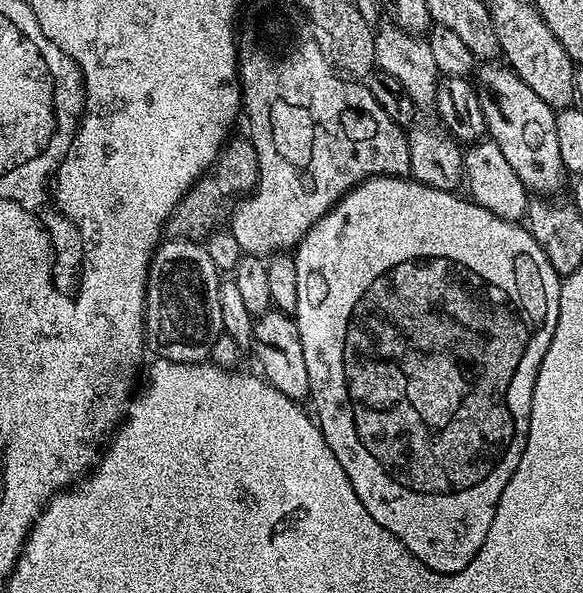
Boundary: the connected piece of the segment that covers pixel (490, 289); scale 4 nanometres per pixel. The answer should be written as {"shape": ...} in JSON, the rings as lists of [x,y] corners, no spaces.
{"shape":[[[374,176],[370,180],[363,180],[349,192],[345,192],[340,203],[332,207],[302,237],[294,249],[294,255],[299,288],[299,300],[294,319],[298,326],[298,334],[302,338],[302,354],[306,358],[306,370],[310,373],[310,390],[312,391],[310,404],[316,407],[314,419],[320,426],[320,432],[326,438],[330,450],[334,450],[334,458],[338,458],[338,462],[342,462],[342,470],[346,470],[346,478],[350,478],[350,482],[354,486],[354,494],[358,494],[362,506],[366,506],[366,510],[370,510],[370,518],[374,518],[374,522],[378,522],[378,526],[390,530],[390,534],[394,534],[394,538],[398,538],[398,542],[402,542],[402,546],[406,546],[406,550],[410,550],[410,554],[414,554],[414,558],[418,558],[418,562],[422,562],[432,572],[447,574],[462,570],[471,562],[474,554],[478,554],[482,542],[486,542],[490,522],[494,522],[498,498],[502,498],[502,490],[506,490],[506,482],[510,482],[514,470],[518,470],[522,450],[526,450],[526,438],[530,430],[530,406],[536,385],[536,375],[542,366],[542,358],[546,358],[546,350],[550,346],[550,338],[554,338],[554,326],[558,322],[561,276],[554,270],[554,266],[550,266],[550,258],[546,258],[546,254],[538,247],[536,240],[529,234],[523,223],[498,218],[494,214],[490,214],[490,210],[486,210],[481,204],[468,198],[463,200],[456,192],[443,192],[402,176]]]}

